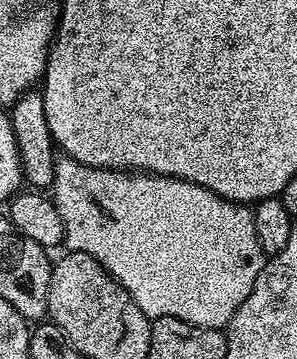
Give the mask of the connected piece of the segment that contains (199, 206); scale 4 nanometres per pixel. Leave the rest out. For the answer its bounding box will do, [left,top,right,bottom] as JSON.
[50,156,266,328]

